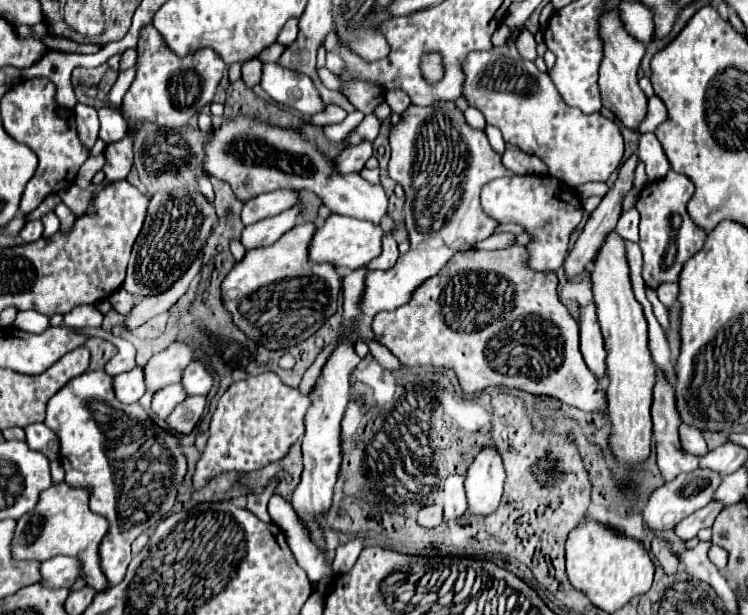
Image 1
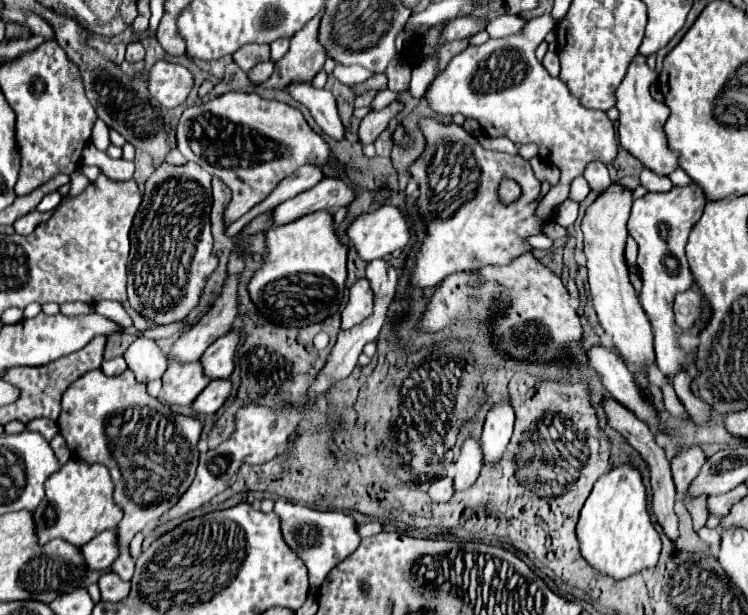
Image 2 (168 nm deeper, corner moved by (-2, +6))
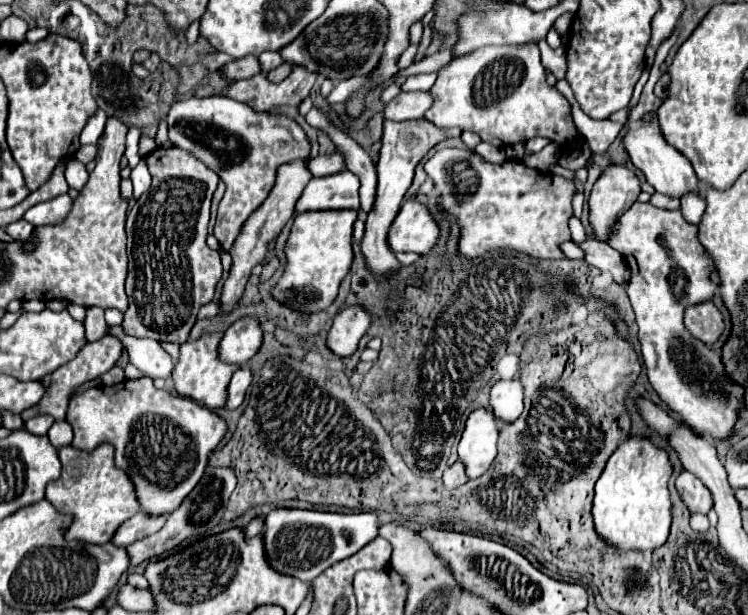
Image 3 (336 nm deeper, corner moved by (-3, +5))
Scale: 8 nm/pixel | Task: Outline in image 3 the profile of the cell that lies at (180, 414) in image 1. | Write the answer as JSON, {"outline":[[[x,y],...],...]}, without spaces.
{"outline":[[[243,365],[231,379],[229,383],[229,397],[227,397],[227,409],[237,409],[243,399],[245,399],[245,393],[247,393],[247,387],[251,385],[251,369],[247,365]]]}

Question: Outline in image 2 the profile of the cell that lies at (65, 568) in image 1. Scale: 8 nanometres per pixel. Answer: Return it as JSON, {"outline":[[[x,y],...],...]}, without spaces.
{"outline":[[[106,530],[100,536],[92,538],[88,544],[80,548],[84,566],[94,572],[94,570],[106,570],[114,558],[118,556],[118,546],[116,546],[116,530]]]}

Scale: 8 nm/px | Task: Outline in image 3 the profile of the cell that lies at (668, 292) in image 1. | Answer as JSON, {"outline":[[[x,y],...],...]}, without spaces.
{"outline":[[[707,301],[703,305],[693,305],[685,311],[685,327],[693,337],[701,339],[707,345],[713,345],[723,335],[725,321],[721,311],[711,301]]]}

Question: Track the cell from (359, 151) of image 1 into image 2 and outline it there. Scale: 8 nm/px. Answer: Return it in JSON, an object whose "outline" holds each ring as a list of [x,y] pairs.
{"outline":[[[392,102],[388,108],[380,110],[380,112],[368,112],[358,128],[358,142],[362,146],[368,146],[368,144],[374,144],[376,138],[386,130],[390,118],[394,118],[398,112],[402,110],[402,104],[398,102]]]}

